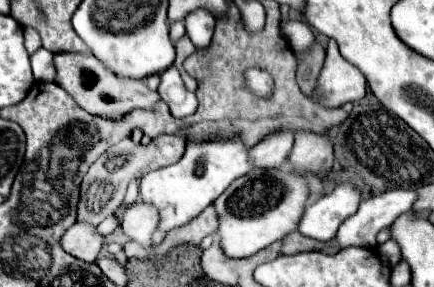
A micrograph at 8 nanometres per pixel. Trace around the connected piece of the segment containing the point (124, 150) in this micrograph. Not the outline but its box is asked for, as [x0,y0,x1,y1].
[77,135,187,225]

